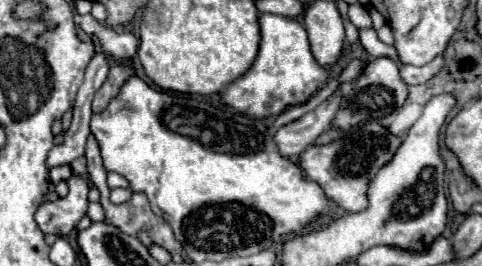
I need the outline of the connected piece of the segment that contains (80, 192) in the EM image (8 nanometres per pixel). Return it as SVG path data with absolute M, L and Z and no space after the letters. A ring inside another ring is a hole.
M74 175L68 179L68 195L58 201L46 201L36 211L36 223L42 233L66 235L88 211L88 183Z

